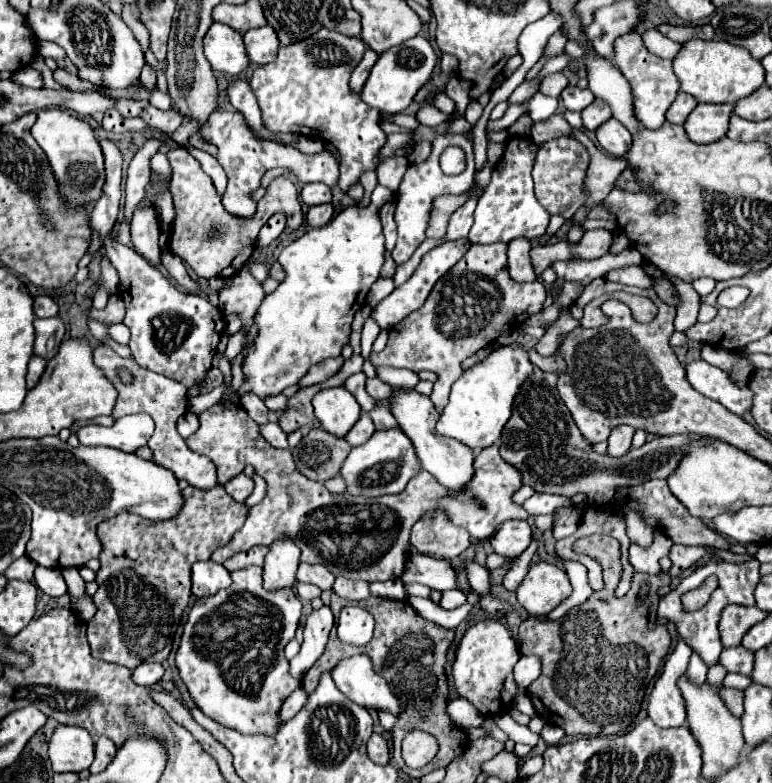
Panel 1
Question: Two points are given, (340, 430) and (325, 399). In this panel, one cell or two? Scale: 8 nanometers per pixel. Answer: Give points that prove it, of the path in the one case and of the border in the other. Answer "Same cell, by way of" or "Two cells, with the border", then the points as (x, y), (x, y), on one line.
Same cell, by way of (333, 426)

